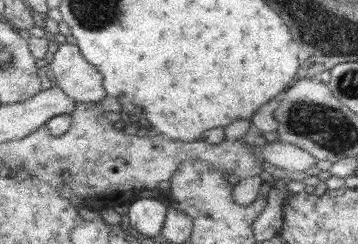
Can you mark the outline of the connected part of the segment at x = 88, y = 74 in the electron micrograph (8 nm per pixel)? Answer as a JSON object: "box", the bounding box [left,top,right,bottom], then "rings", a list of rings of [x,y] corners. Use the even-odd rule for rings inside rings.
{"box":[49,44,107,103],"rings":[[[60,44],[49,68],[50,76],[55,77],[55,85],[76,102],[99,103],[107,97],[104,75],[85,59],[78,44]]]}

